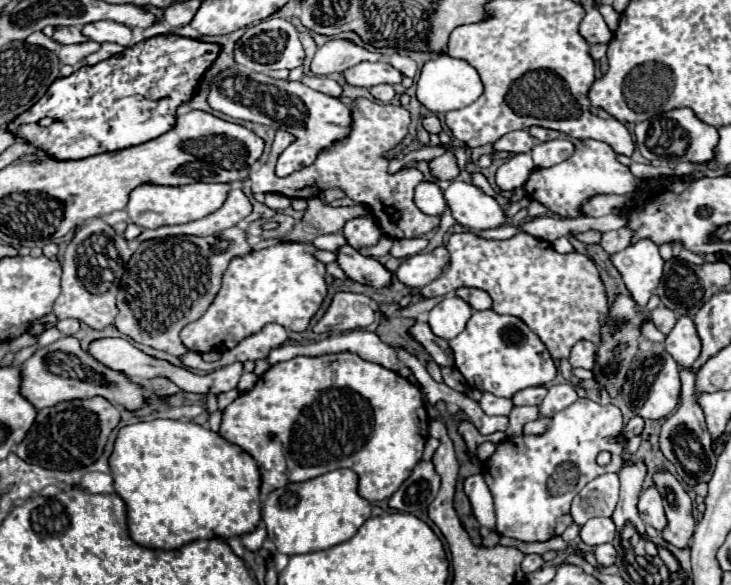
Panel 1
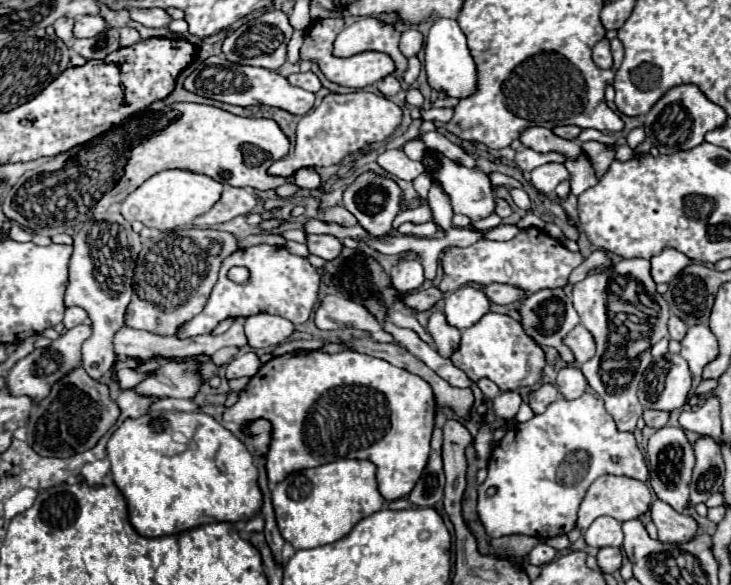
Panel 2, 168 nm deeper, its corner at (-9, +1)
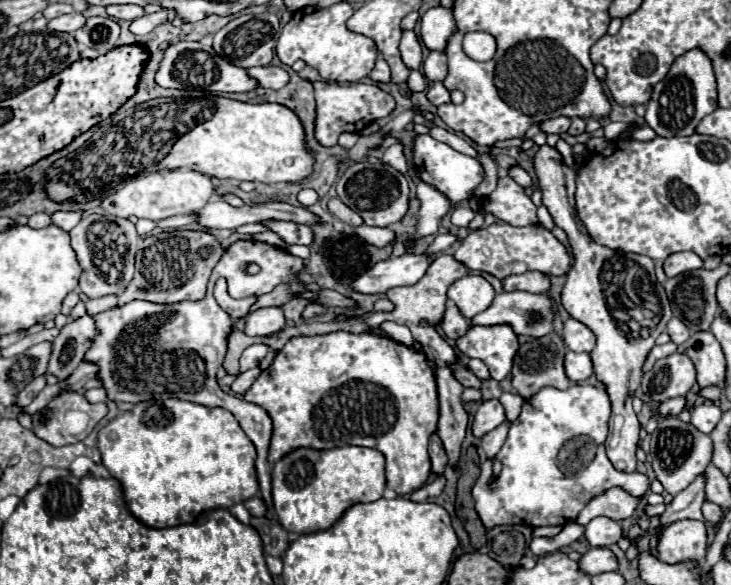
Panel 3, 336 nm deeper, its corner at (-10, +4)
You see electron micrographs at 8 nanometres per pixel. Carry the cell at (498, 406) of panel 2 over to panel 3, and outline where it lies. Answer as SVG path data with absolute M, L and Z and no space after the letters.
M497 398L493 400L485 400L481 402L475 420L473 420L473 434L477 438L481 438L483 434L487 434L489 430L497 428L501 422L505 422L505 412L503 412L503 404L499 404Z

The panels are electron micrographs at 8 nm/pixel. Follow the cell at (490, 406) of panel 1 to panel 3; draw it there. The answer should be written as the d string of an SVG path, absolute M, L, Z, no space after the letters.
M469 360L469 370L479 378L479 380L489 380L489 370L481 360Z

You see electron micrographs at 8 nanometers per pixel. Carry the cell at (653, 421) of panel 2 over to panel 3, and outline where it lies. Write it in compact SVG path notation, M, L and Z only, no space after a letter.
M671 398L659 404L659 414L661 416L677 416L685 408L685 398Z

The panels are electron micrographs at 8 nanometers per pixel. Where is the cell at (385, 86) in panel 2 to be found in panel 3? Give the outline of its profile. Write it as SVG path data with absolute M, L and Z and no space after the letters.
M383 56L377 58L377 64L373 68L373 72L369 74L369 78L373 82L381 82L381 84L389 84L391 82L391 68L387 66L387 62L383 60Z

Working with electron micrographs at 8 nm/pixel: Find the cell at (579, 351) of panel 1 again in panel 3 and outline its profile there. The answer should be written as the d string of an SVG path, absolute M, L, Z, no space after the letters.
M569 318L563 326L563 340L573 352L591 352L595 346L595 334L575 318Z

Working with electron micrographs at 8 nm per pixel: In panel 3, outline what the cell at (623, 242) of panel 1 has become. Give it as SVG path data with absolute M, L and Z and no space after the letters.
M503 292L497 294L495 300L491 302L491 306L487 310L483 310L481 314L477 314L471 324L511 324L511 328L519 334L519 336L531 336L531 338L539 338L539 336L547 336L547 332L553 332L555 328L555 318L557 318L557 310L553 306L553 296L549 292Z

